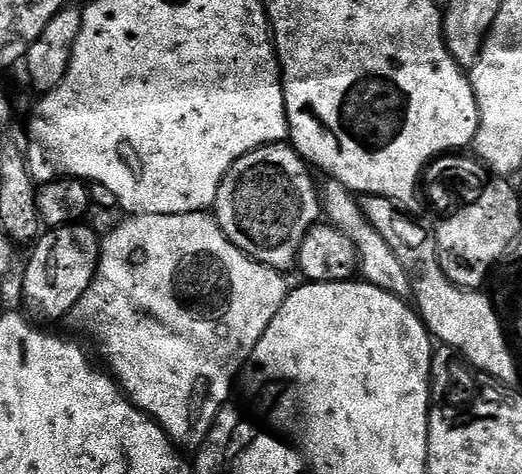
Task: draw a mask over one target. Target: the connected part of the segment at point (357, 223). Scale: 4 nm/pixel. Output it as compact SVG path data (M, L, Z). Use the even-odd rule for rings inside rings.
M329 181L326 184L326 187L324 184L319 191L324 218L337 230L344 233L355 245L360 278L387 293L408 300L411 288L407 269L403 269L403 265L399 265L399 257L395 257L395 253L391 253L391 245L387 245L387 241L383 241L383 237L379 237L377 230L367 221L367 217L361 211L358 196L341 183Z

